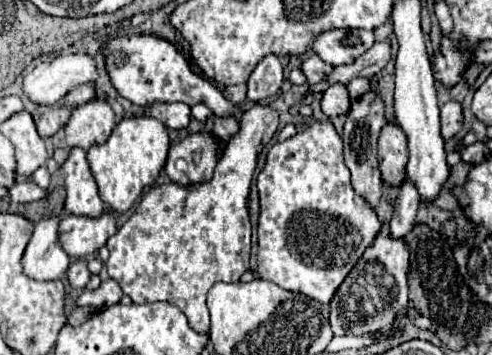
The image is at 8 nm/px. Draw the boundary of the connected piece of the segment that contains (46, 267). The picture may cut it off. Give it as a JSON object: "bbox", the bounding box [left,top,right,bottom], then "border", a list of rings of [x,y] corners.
{"bbox":[21,217,69,281],"border":[[[59,217],[39,221],[21,257],[23,273],[35,281],[63,279],[69,267],[69,255],[57,241],[57,225]]]}

